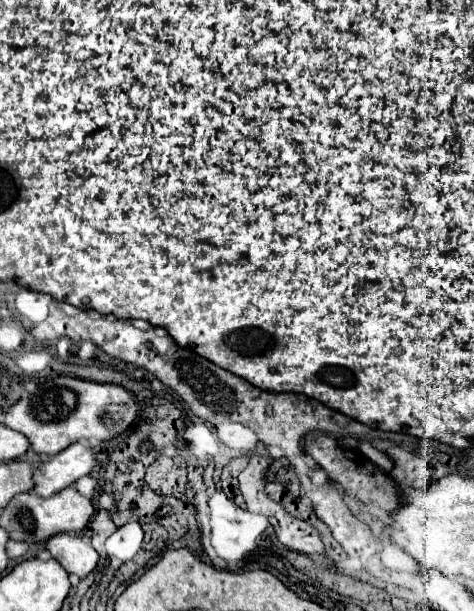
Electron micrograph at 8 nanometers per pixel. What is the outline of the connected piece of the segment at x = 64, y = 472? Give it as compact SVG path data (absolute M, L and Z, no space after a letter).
M71 444L47 464L39 464L33 480L35 492L43 498L57 494L59 490L75 484L81 476L87 476L95 466L95 454L83 444Z

